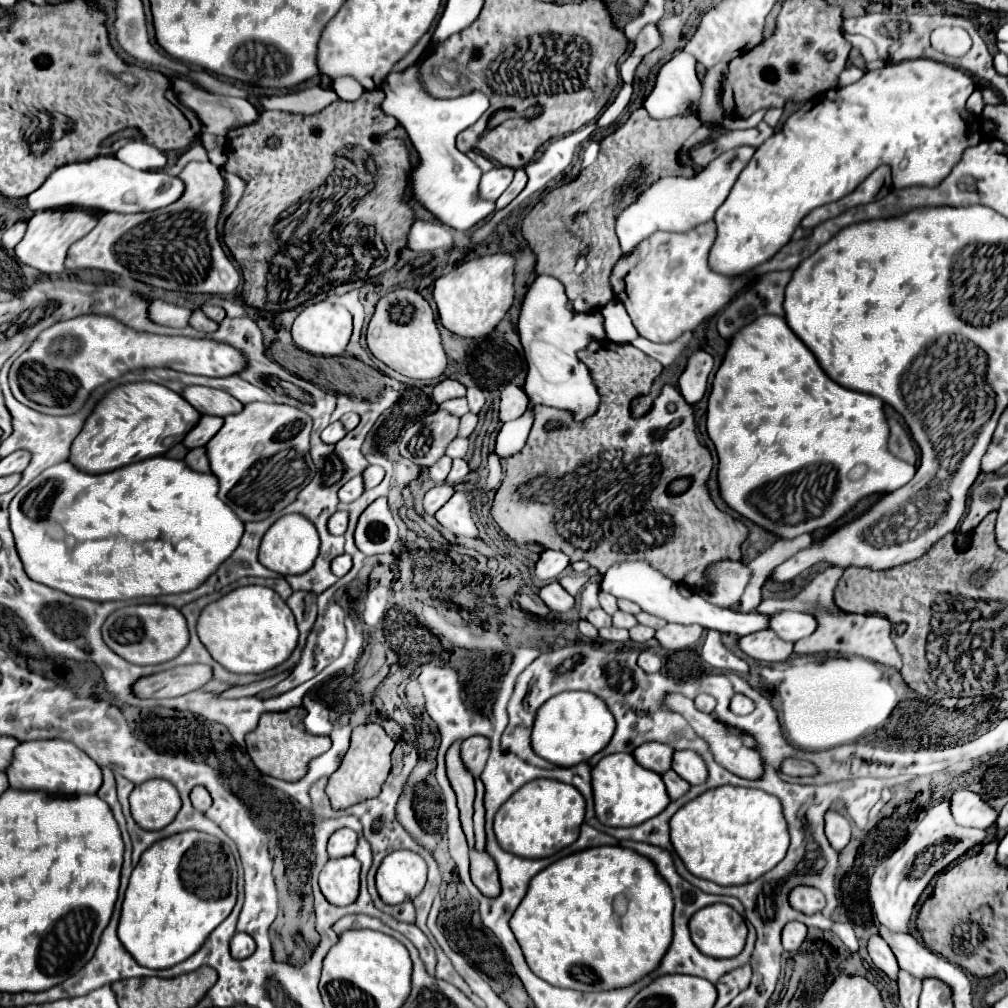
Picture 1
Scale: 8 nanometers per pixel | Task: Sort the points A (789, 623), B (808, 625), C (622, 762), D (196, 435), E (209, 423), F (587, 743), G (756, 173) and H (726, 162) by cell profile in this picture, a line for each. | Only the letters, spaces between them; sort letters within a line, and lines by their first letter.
A B
C
D E
F
G
H

